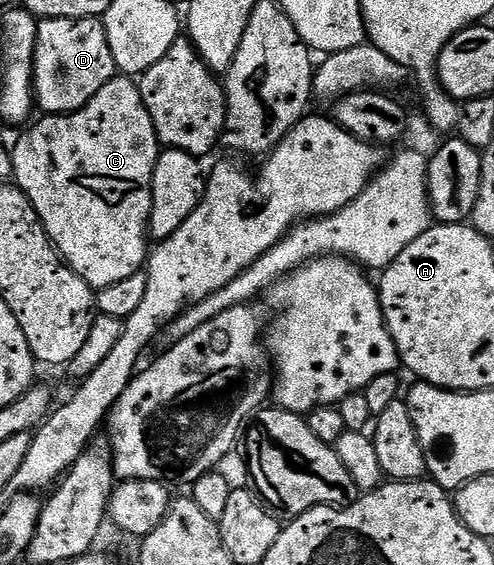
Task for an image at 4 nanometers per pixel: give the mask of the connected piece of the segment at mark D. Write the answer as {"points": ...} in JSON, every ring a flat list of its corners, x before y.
{"points":[[42,19,37,26,37,45,33,55,33,95,40,111,54,116,77,112,107,82,118,75,111,46,107,46,105,25,100,19,50,20]]}

